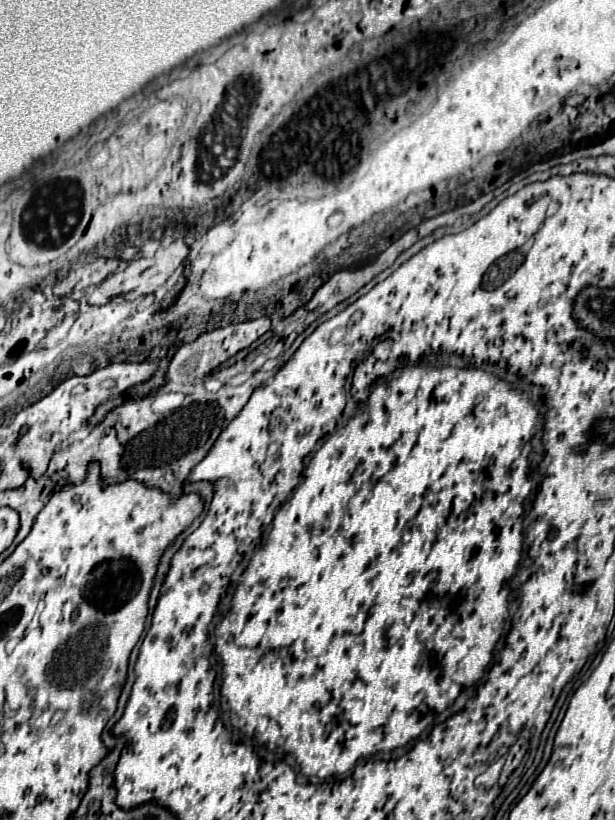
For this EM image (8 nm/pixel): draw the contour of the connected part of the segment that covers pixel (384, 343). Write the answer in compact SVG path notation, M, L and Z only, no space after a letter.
M391 339L381 340L371 349L370 353L376 357L376 361L382 361L382 359L388 357L388 353L390 353L393 345L394 341Z

